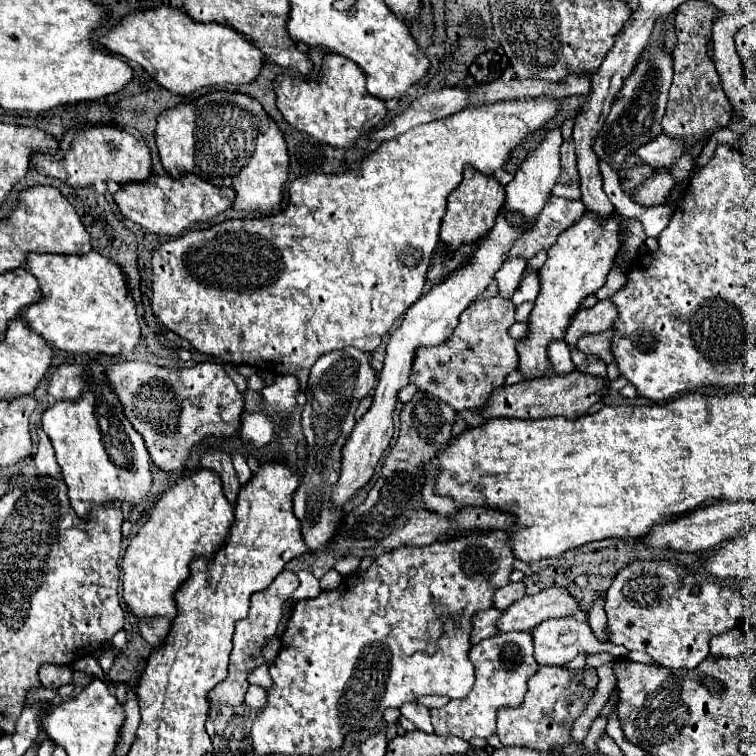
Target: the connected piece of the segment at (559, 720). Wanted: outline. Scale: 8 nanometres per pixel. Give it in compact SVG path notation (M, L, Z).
M541 667L531 679L529 679L529 691L525 701L519 707L509 707L509 709L499 709L497 711L497 737L505 747L531 747L537 751L549 751L549 749L559 749L571 741L571 725L573 721L587 709L589 701L593 699L593 693L581 685L581 673L571 675L563 667Z

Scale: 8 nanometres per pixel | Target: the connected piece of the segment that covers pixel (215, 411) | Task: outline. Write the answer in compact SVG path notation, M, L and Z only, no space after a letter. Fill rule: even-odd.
M127 361L107 367L105 375L123 403L127 419L143 435L153 463L175 477L181 477L185 459L195 443L207 435L229 437L239 429L243 395L217 363L199 363L191 369L169 371L141 361Z

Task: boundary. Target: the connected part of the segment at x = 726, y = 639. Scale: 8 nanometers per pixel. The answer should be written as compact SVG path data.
M733 629L723 637L711 639L711 657L739 657L753 647L755 633L751 629Z

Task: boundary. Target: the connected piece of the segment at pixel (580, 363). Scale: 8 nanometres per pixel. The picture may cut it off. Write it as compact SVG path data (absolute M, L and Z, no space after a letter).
M573 347L571 349L571 361L575 365L575 371L579 371L579 373L589 373L589 375L595 375L595 377L605 377L607 365L597 355L583 355L577 347Z

